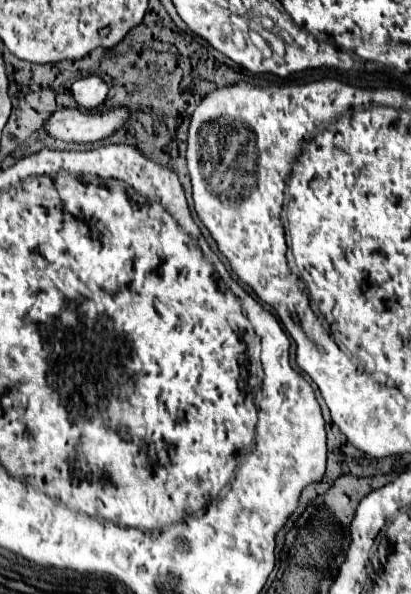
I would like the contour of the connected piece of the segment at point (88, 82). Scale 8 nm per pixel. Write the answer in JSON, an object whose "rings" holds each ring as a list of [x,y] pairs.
{"rings":[[[91,75],[91,77],[75,81],[71,91],[73,91],[73,97],[75,97],[79,107],[93,109],[93,107],[97,107],[97,105],[101,105],[105,101],[109,87],[101,77]]]}

